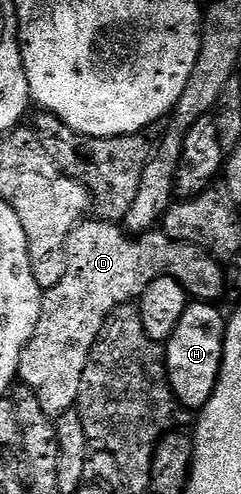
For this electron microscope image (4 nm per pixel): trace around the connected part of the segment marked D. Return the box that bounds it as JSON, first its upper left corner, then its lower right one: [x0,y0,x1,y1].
[17,218,225,418]

